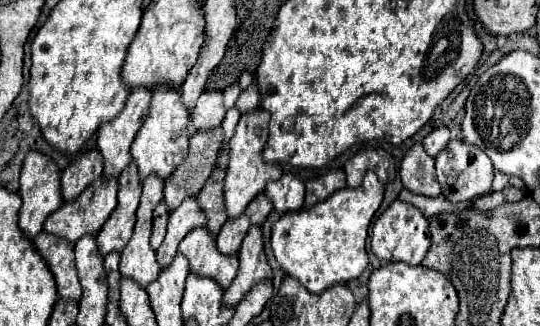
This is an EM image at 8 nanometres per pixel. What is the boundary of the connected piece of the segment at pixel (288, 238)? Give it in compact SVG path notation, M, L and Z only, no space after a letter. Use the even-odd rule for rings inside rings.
M368 171L364 177L364 183L358 189L340 189L320 205L314 205L312 209L304 211L292 211L284 213L272 227L272 237L270 237L270 247L274 251L274 257L284 271L284 275L294 277L300 281L310 293L320 295L326 289L334 285L346 285L348 281L356 279L362 275L362 271L368 267L368 253L366 253L366 239L368 239L368 227L372 223L374 213L378 211L382 203L384 187L380 185L378 177L374 171Z

